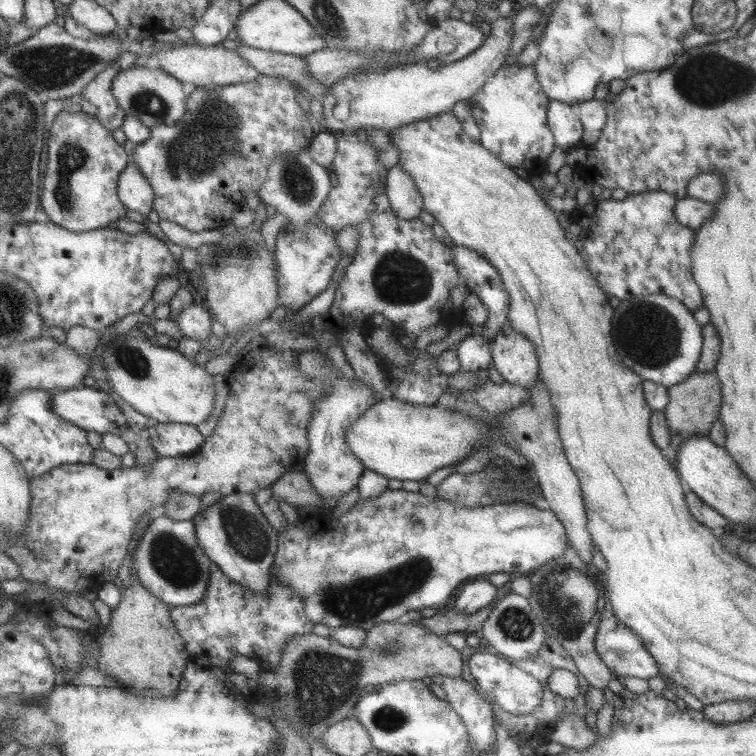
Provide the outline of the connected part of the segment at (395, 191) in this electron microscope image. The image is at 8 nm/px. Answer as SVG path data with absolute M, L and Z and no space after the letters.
M396 164L386 176L386 196L393 212L404 220L419 218L423 210L422 195L414 181Z

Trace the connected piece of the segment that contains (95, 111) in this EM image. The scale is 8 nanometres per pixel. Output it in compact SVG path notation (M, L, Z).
M118 64L108 65L84 87L80 102L82 112L96 118L110 133L121 128L126 117L111 89L112 79L120 71Z

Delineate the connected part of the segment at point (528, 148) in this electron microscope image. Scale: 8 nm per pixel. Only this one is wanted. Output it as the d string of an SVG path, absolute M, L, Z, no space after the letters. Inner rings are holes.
M521 62L502 65L481 88L480 92L473 94L466 102L472 109L473 117L480 128L480 144L491 154L513 169L524 168L531 172L533 168L544 170L547 159L555 149L555 140L548 128L547 106L549 97L537 79L534 65L526 66Z

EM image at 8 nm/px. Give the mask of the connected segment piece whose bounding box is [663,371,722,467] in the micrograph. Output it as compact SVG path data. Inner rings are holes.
M694 371L686 380L668 387L668 393L670 400L663 412L668 421L671 450L676 451L674 460L668 459L676 467L677 451L681 444L693 436L707 436L718 420L722 404L722 388L715 371Z

